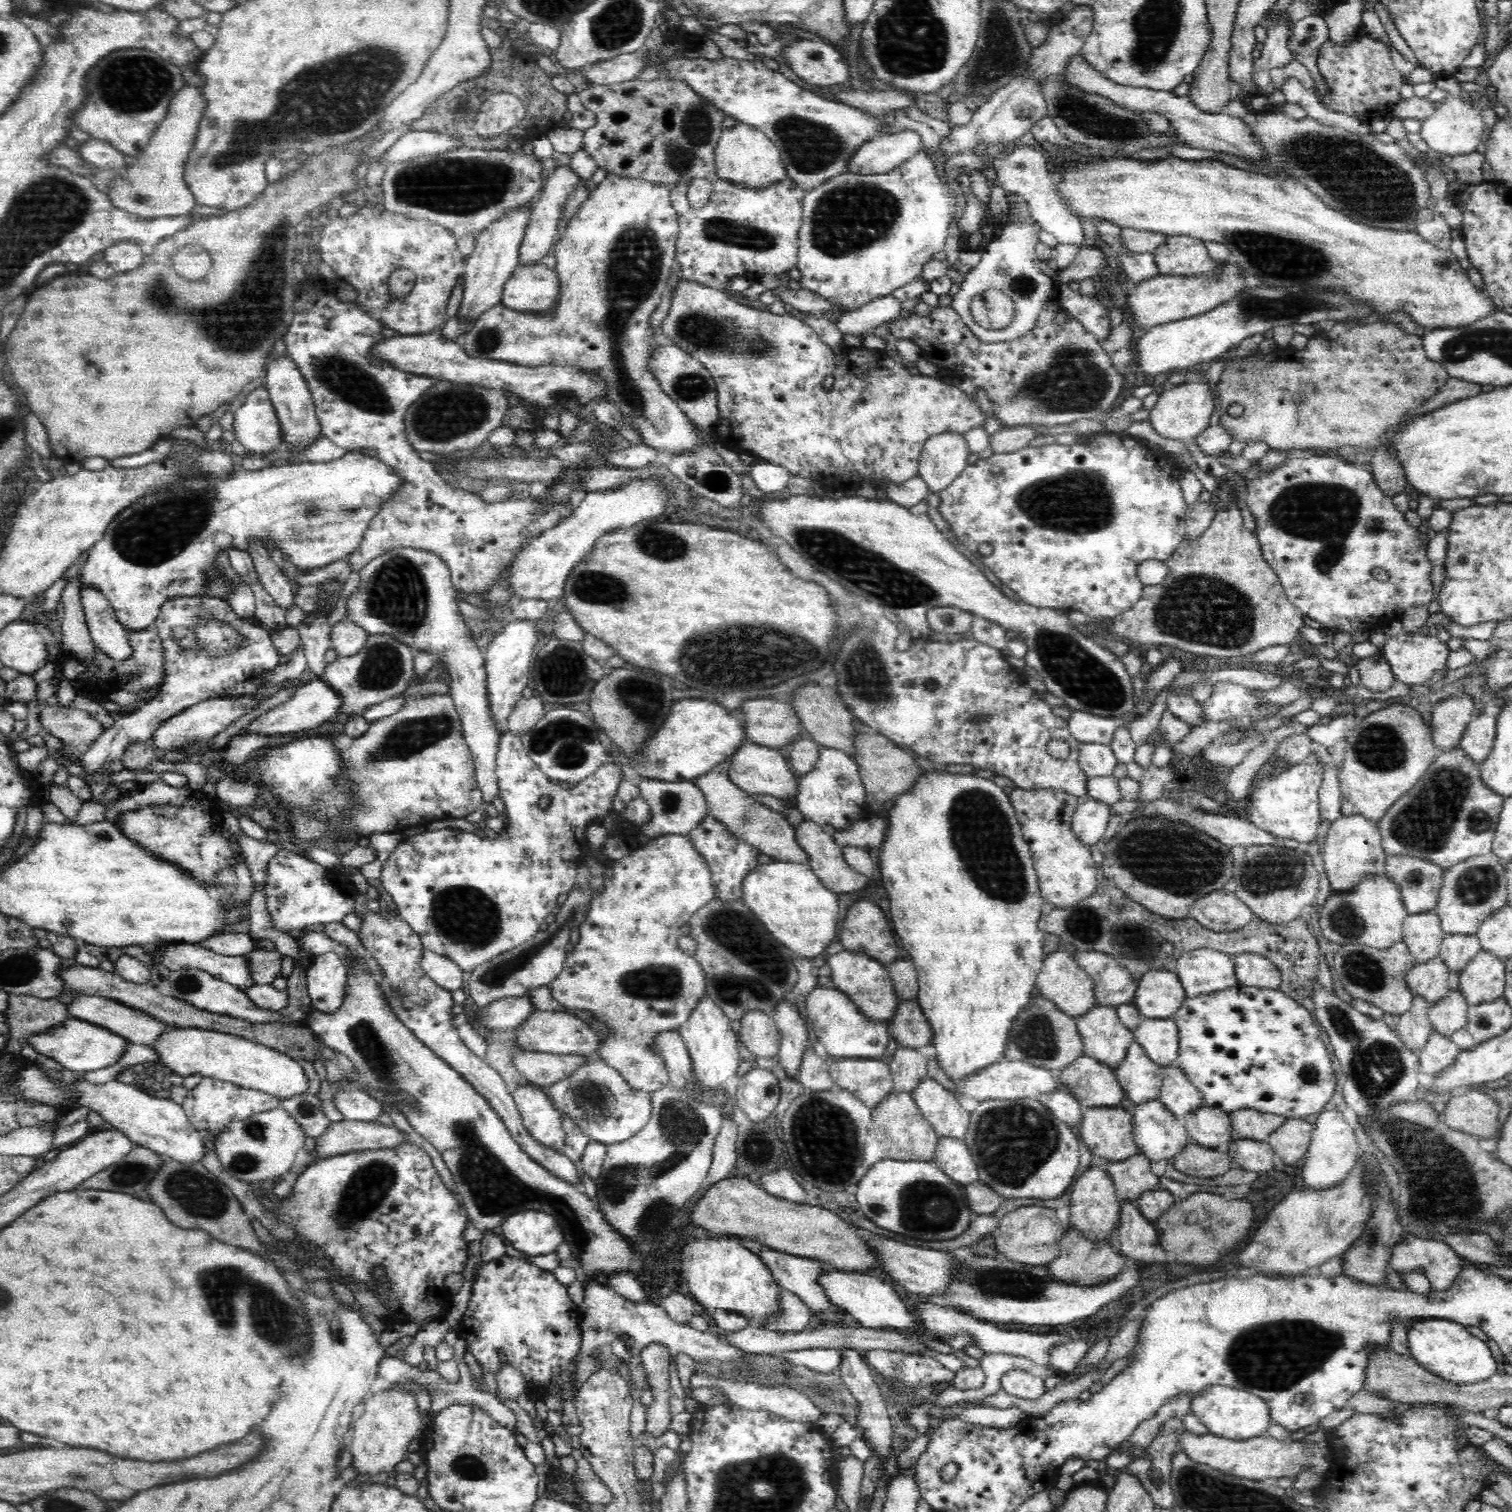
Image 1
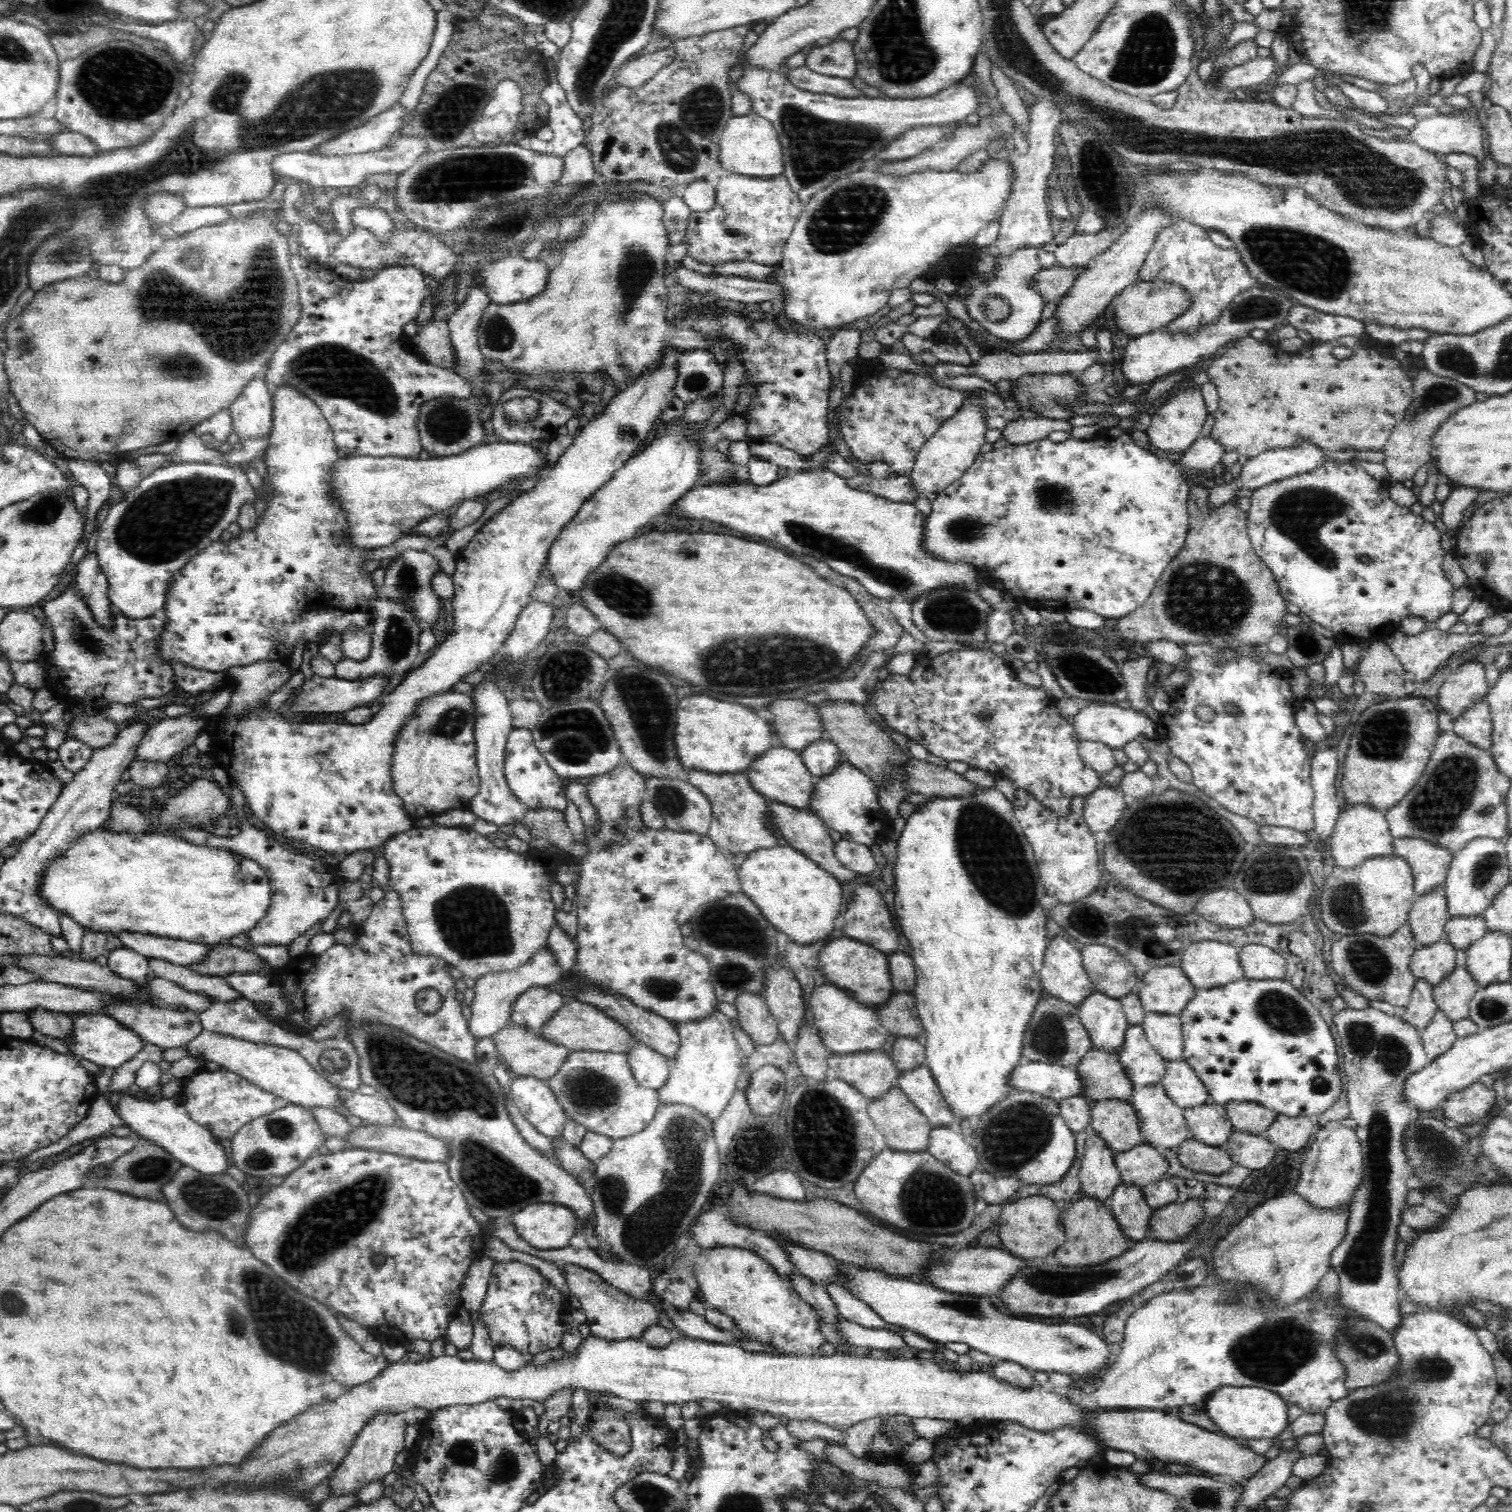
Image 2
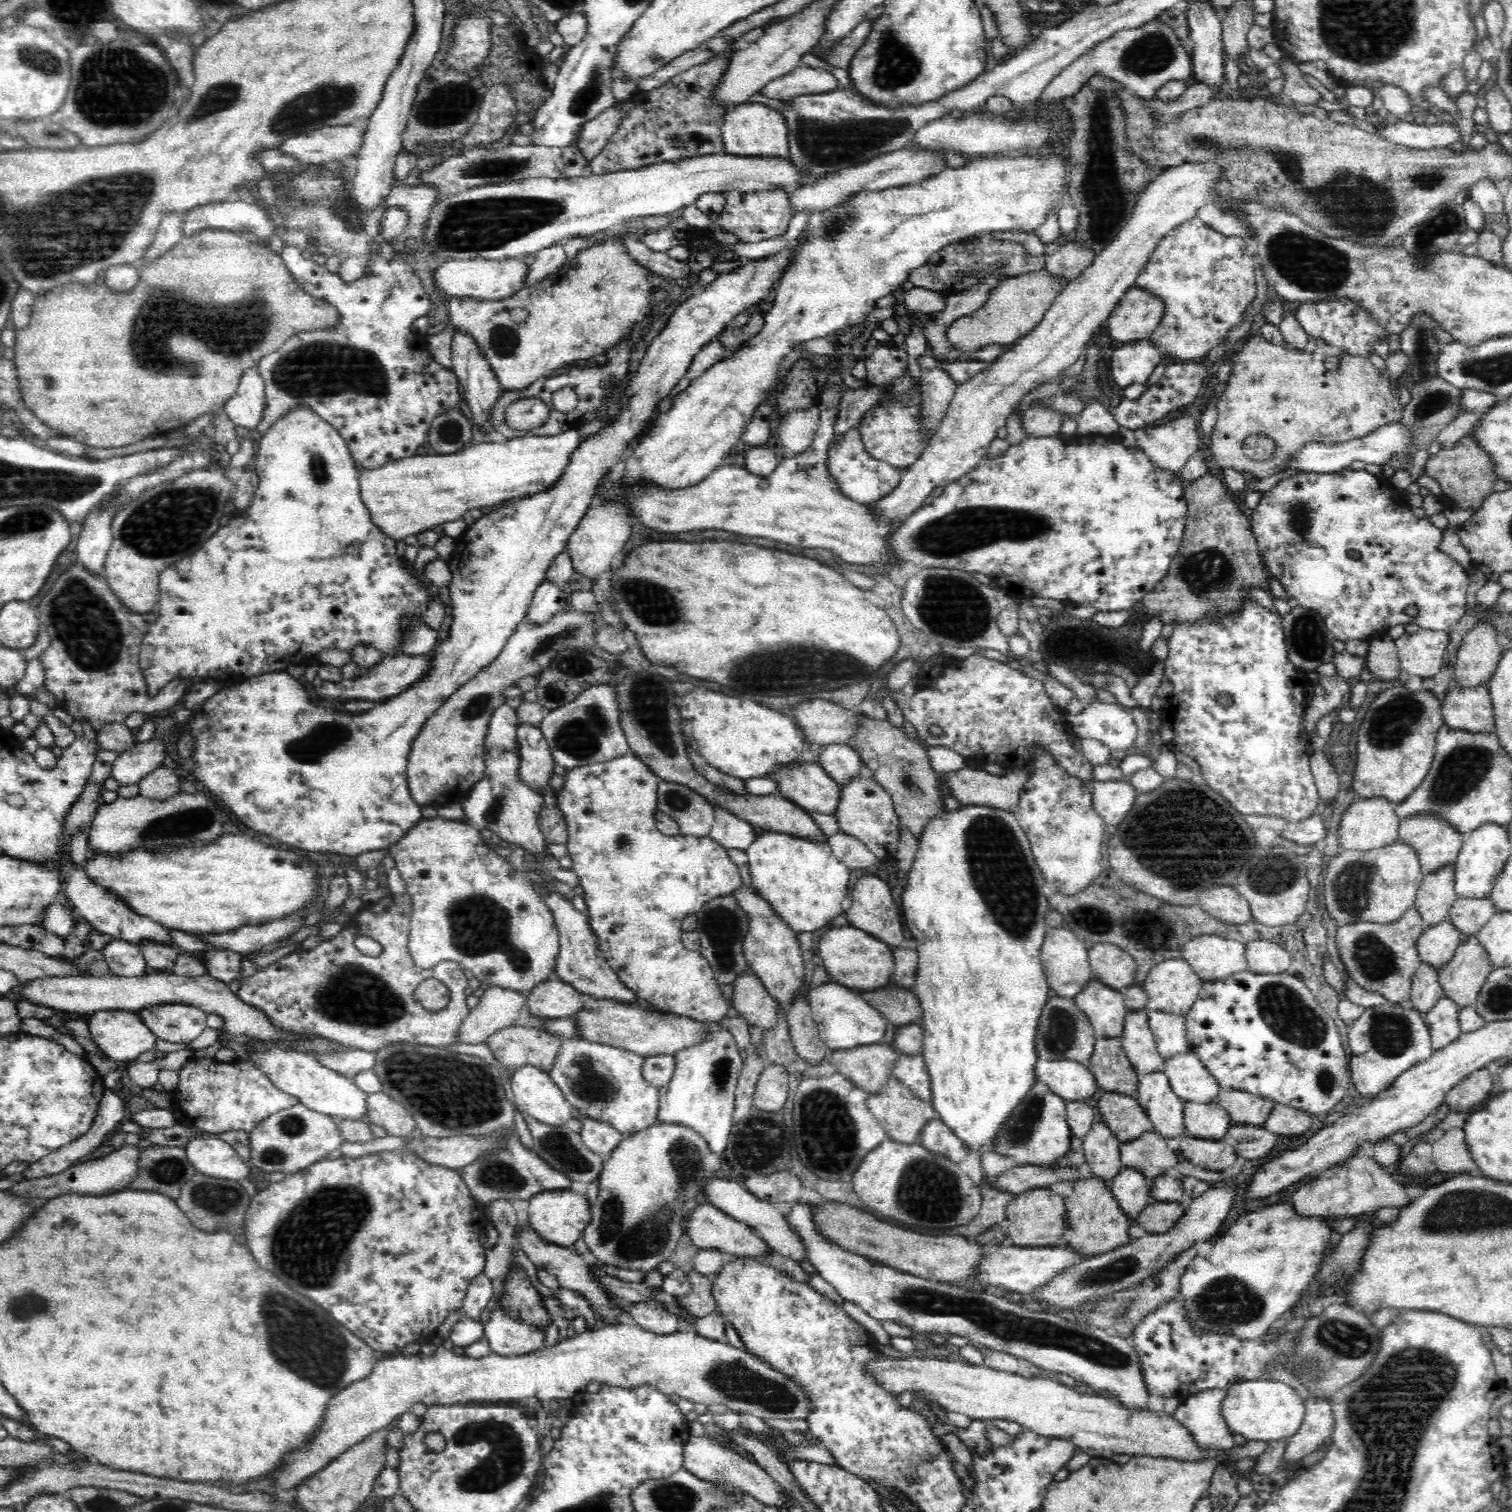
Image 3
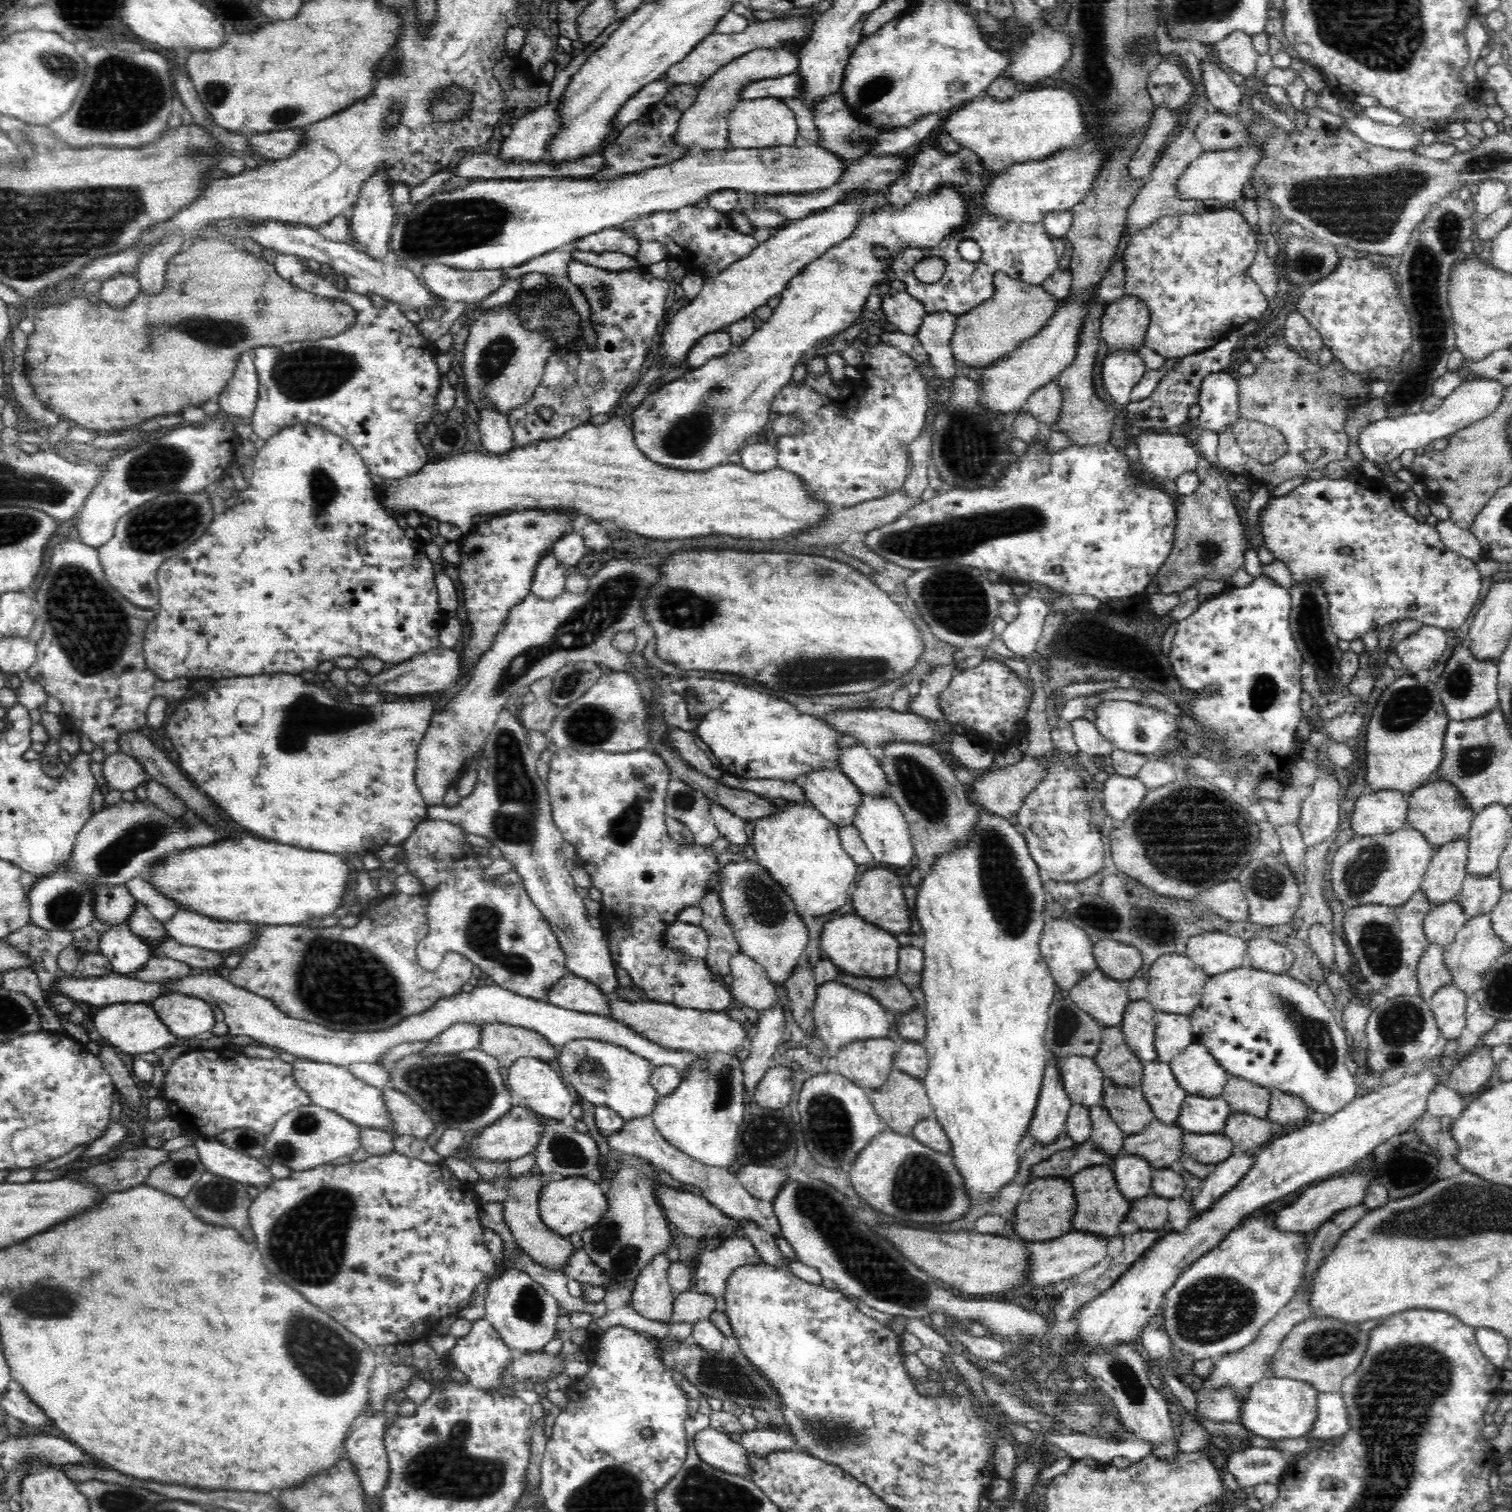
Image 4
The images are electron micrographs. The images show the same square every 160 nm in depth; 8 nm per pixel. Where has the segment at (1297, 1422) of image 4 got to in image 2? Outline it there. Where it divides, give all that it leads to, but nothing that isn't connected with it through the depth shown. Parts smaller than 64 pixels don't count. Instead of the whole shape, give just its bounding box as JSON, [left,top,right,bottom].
[1203,1387,1290,1439]

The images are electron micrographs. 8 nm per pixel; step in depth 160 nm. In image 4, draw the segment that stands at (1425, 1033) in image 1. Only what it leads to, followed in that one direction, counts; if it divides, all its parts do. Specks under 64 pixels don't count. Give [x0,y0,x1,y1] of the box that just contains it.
[1416,943,1452,1001]

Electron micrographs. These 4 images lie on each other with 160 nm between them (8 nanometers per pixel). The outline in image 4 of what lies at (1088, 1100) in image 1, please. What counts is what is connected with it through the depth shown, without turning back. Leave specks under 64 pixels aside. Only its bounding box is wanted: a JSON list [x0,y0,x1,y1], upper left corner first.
[1094,1027,1144,1088]

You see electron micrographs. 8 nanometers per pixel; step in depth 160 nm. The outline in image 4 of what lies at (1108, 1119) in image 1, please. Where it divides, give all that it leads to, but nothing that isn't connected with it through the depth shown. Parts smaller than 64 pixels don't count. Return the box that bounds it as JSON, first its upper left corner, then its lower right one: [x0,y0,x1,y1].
[1103,1083,1155,1136]

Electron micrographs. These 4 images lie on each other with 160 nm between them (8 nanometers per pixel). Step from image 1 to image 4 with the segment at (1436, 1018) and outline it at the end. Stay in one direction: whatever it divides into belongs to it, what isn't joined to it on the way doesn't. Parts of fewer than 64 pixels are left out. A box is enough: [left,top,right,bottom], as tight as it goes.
[1444,912,1508,998]

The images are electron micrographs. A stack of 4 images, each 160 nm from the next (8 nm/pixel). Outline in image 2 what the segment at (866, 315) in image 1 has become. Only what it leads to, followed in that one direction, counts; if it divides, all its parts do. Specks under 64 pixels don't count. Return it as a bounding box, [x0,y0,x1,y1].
[825,328,860,388]

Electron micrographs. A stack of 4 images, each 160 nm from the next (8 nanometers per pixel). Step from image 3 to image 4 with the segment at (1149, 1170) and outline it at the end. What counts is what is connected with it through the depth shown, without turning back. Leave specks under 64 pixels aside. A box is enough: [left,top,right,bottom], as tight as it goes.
[1122,1118,1184,1169]

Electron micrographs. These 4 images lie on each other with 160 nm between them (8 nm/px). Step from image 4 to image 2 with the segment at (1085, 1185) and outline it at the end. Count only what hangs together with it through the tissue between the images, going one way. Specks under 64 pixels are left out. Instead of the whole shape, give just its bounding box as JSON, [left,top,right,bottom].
[1053,1195,1134,1267]

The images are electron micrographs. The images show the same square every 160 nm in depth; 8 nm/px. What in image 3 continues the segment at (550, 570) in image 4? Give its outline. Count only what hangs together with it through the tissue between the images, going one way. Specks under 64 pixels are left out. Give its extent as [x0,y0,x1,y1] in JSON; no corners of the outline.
[526,579,570,624]

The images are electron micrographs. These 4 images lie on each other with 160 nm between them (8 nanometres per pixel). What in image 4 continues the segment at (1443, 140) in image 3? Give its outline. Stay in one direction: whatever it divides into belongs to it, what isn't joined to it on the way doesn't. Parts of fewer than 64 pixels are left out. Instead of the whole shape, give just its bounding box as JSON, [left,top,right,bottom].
[1344,116,1420,150]

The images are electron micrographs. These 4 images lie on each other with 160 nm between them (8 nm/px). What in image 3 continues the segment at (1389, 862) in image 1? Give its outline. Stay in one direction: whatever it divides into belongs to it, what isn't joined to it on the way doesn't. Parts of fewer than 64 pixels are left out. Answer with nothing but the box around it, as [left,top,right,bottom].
[1398,813,1463,875]

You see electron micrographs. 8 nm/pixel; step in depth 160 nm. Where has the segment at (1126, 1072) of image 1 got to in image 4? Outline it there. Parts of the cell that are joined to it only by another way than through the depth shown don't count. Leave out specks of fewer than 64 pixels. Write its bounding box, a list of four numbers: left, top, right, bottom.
[1120,999,1157,1063]

